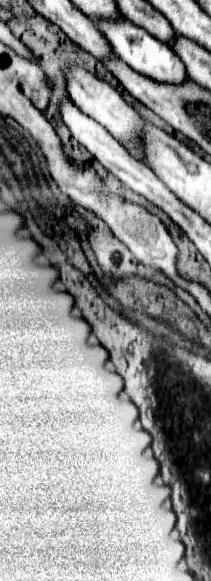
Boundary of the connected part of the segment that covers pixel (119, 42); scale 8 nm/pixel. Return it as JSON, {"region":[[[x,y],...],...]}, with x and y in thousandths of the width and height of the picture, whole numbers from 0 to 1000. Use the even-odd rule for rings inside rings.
{"region":[[[431,29],[431,36],[488,57],[507,74],[536,81],[545,95],[564,102],[583,102],[640,122],[659,122],[697,133],[782,139],[782,143],[848,143],[848,136],[886,136],[886,126],[867,122],[867,108],[848,108],[848,102],[829,102],[829,95],[810,95],[810,84],[782,74],[763,74],[754,67],[706,60],[678,46],[621,40],[611,33],[583,33],[583,29],[555,29],[555,33],[450,33],[450,29]]]}

